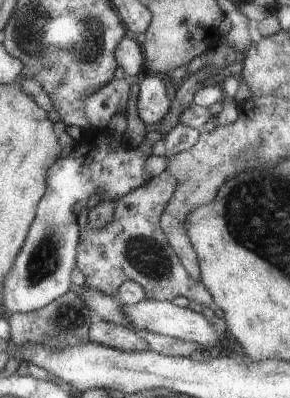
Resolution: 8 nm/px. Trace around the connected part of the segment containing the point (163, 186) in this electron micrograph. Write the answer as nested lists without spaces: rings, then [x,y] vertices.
[[[164,171],[159,176],[151,177],[144,187],[135,188],[129,194],[116,201],[113,220],[103,228],[93,228],[87,224],[80,230],[79,244],[77,244],[77,268],[85,276],[85,286],[99,290],[107,296],[116,297],[117,290],[126,281],[134,281],[145,290],[147,300],[171,301],[173,298],[183,296],[187,300],[193,300],[203,306],[212,308],[214,305],[212,294],[205,286],[195,278],[192,278],[188,270],[180,261],[179,254],[168,244],[168,238],[160,225],[160,216],[172,201],[175,194],[177,180],[169,172]]]

